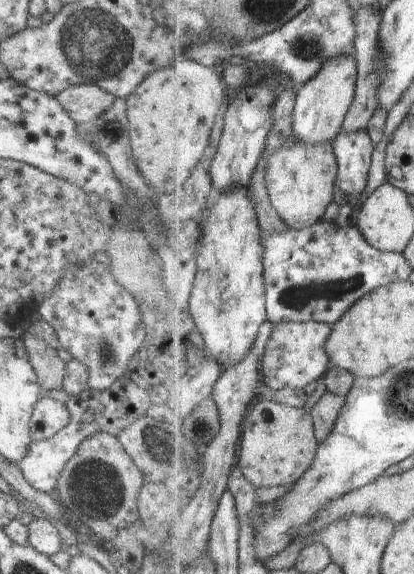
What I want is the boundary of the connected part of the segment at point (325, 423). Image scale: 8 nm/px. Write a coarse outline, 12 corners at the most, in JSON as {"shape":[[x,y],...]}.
{"shape":[[328,390],[313,407],[317,438],[333,433],[346,402]]}

